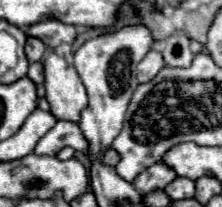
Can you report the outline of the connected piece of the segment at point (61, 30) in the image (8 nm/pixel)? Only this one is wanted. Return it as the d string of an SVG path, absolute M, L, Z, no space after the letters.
M48 19L48 21L40 21L40 23L30 25L26 35L28 37L40 37L40 41L44 41L44 45L48 49L54 49L60 43L72 43L76 37L76 27L64 25L56 19Z

